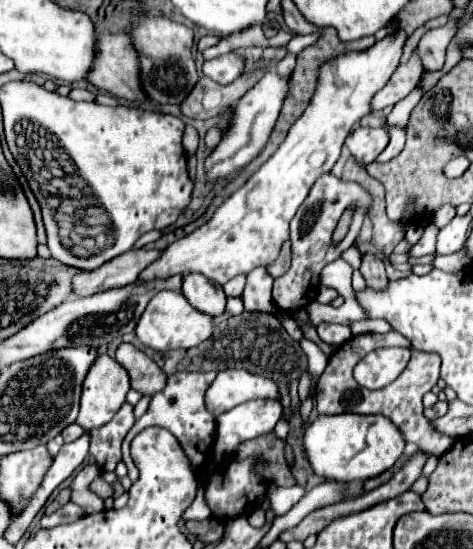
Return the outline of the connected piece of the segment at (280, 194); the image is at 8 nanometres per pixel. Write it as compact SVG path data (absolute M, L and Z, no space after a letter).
M397 31L365 51L349 51L321 63L315 95L305 113L297 119L297 123L293 123L287 139L275 155L215 211L207 225L201 225L191 235L169 245L163 257L157 259L155 265L149 265L139 279L197 271L213 283L225 285L229 279L247 275L255 267L269 267L275 263L283 243L289 239L289 221L305 201L317 177L331 171L353 125L373 111L371 101L397 69L405 39L405 33Z

